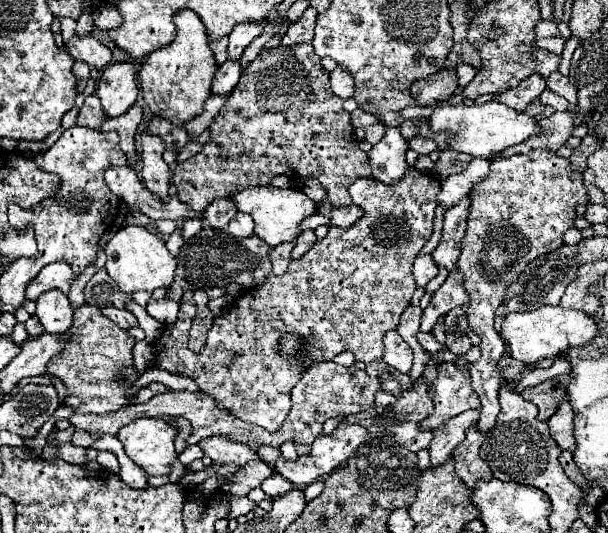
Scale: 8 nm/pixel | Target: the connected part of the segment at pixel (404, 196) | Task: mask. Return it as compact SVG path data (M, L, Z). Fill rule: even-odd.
M409 168L403 180L395 186L387 186L373 178L355 180L351 184L349 194L353 198L353 204L361 206L365 212L365 216L359 222L355 222L355 226L347 230L331 226L327 238L317 240L315 246L303 258L291 260L291 266L285 274L267 274L261 286L245 290L233 302L227 314L215 318L215 324L209 330L205 350L201 354L193 354L187 348L189 328L197 314L197 306L195 302L181 302L177 322L165 326L159 338L153 342L153 368L189 376L197 382L201 392L215 398L219 408L229 410L237 418L257 424L269 432L279 430L291 408L291 388L301 380L301 374L307 368L311 368L317 362L331 360L343 350L353 352L355 358L365 364L383 356L383 336L389 330L397 330L401 314L411 304L411 296L417 288L415 280L411 278L411 266L415 256L431 238L433 212L437 206L439 190L441 184L433 176L421 174L415 168ZM287 334L295 334L301 342L299 356L285 356L281 352L281 342L285 342Z

